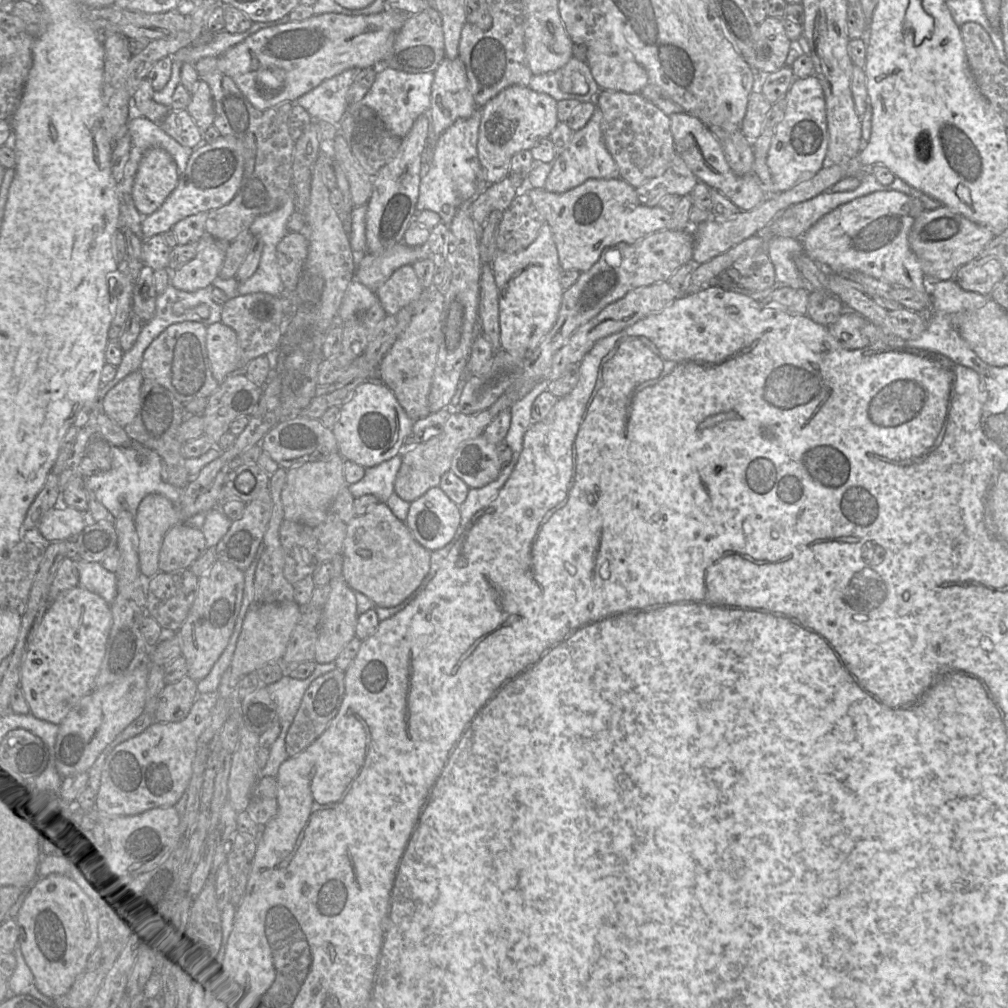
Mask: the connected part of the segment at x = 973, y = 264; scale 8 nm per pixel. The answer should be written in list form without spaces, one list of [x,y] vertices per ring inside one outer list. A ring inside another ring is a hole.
[[[975,259],[961,266],[955,273],[954,280],[965,291],[989,296],[1003,275],[997,262]]]

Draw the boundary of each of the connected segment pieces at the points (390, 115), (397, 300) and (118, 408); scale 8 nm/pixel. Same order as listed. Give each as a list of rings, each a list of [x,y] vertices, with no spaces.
[[[382,66],[378,68],[375,81],[364,98],[359,103],[349,103],[346,111],[354,114],[356,118],[355,106],[371,108],[390,134],[403,139],[415,120],[420,115],[428,113],[433,79],[432,72],[408,73]]]
[[[412,265],[395,270],[374,294],[387,315],[395,315],[402,308],[416,300],[422,291]]]
[[[134,371],[111,388],[100,401],[103,412],[119,426],[125,427],[135,418],[143,382],[142,373]]]

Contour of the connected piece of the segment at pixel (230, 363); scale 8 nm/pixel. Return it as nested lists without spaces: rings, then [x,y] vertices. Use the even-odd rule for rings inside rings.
[[[221,322],[208,325],[206,348],[212,374],[218,383],[240,371],[239,342],[229,326]]]

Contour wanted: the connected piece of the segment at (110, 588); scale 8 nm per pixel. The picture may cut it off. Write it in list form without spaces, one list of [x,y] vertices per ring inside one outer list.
[[[74,562],[79,573],[78,586],[98,594],[111,604],[118,594],[116,573],[106,570],[100,562]]]

